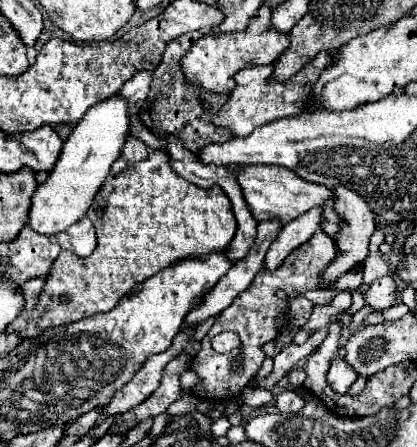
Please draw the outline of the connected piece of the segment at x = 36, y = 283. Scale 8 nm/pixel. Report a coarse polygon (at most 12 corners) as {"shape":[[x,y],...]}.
{"shape":[[44,276],[22,284],[22,312],[34,310],[38,294],[44,288]]}

